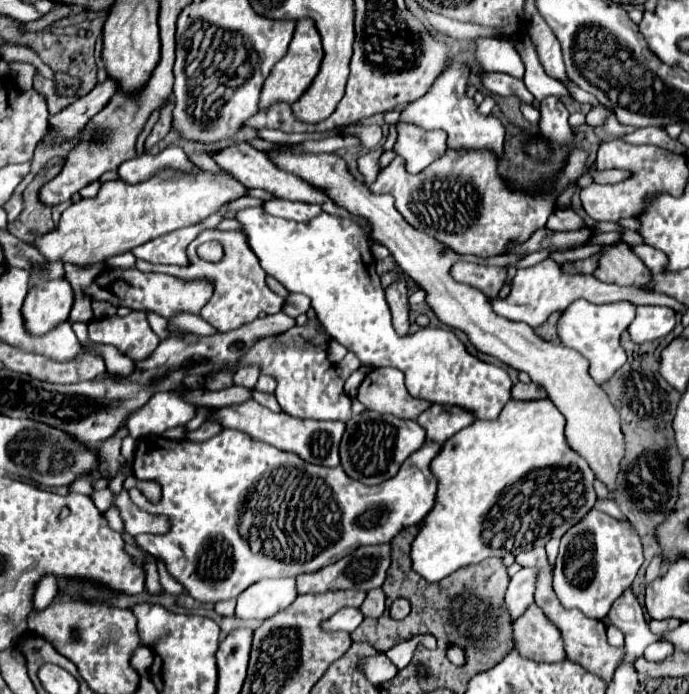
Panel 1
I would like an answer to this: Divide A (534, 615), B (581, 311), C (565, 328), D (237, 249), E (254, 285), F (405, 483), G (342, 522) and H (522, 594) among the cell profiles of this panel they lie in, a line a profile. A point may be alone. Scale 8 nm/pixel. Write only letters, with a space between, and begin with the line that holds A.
A
B C
D E
F G
H

